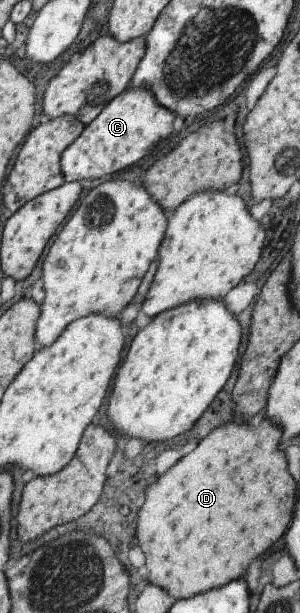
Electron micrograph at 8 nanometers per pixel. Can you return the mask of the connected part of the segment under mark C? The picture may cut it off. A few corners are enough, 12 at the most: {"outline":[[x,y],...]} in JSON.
{"outline":[[150,91],[111,98],[62,151],[63,182],[102,178],[170,136]]}

